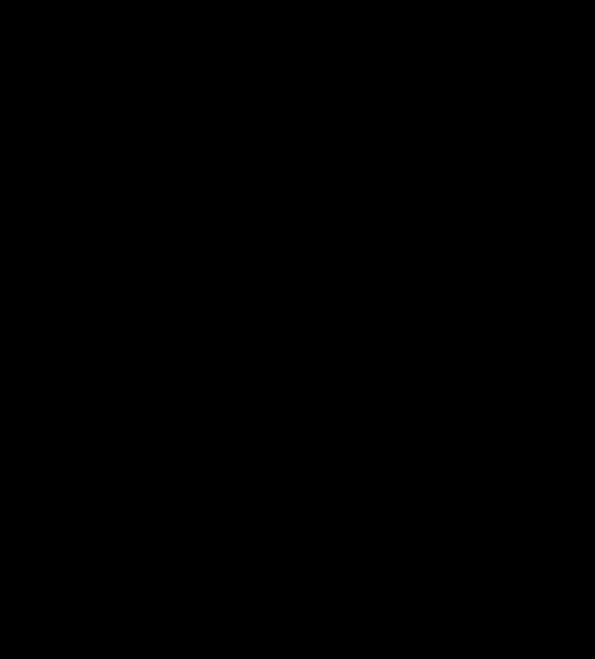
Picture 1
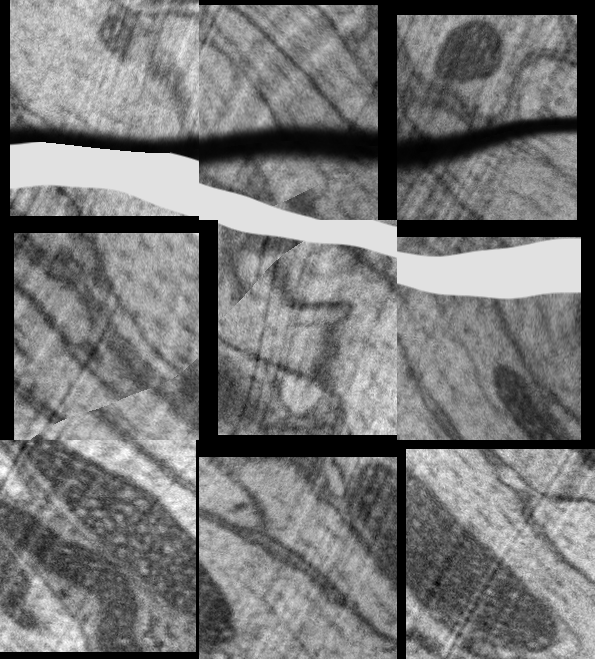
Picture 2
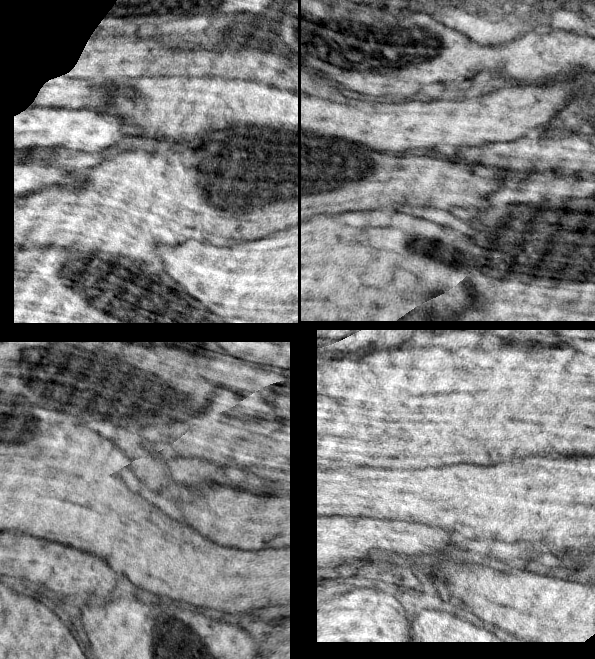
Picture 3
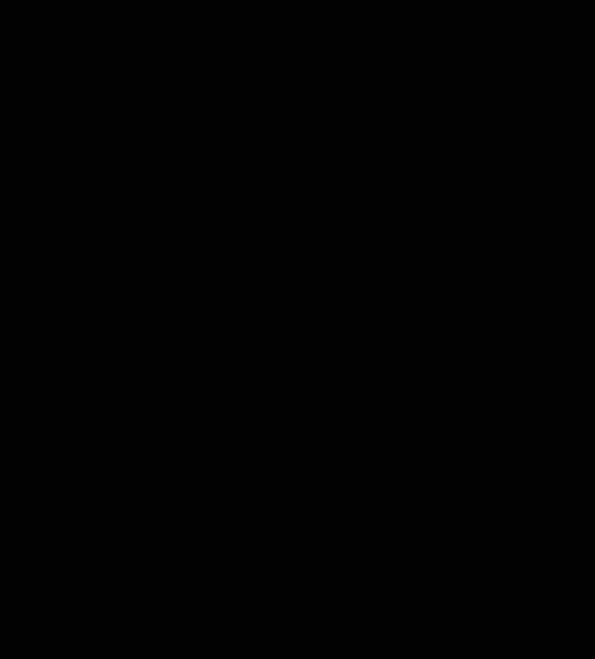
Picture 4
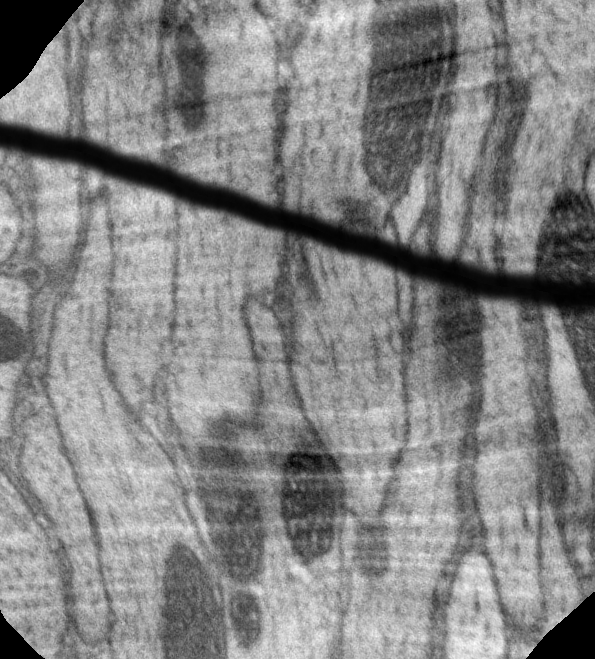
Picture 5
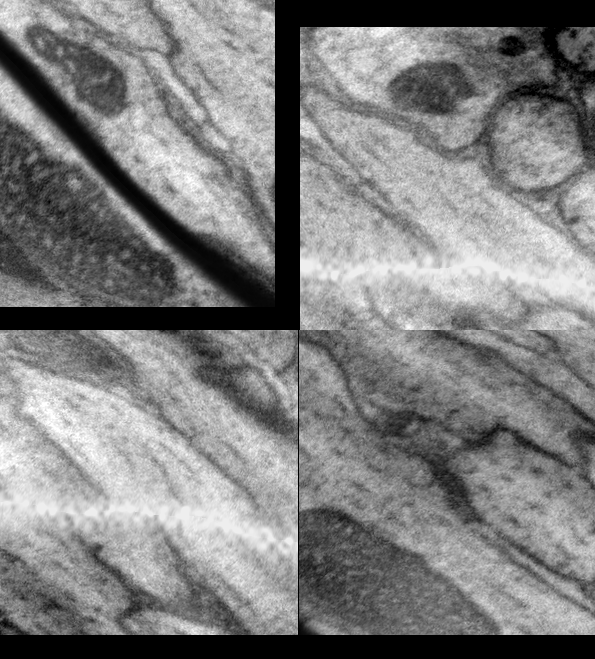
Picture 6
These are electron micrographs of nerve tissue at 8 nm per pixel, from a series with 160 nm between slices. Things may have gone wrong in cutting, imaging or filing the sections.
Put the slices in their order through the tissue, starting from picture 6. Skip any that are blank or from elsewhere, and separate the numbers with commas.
6, 2, 5, 3

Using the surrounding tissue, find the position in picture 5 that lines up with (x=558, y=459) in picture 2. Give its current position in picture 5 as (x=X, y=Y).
(x=222, y=80)

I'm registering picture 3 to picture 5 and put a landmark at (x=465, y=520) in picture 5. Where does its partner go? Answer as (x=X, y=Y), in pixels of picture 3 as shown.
(x=118, y=149)

